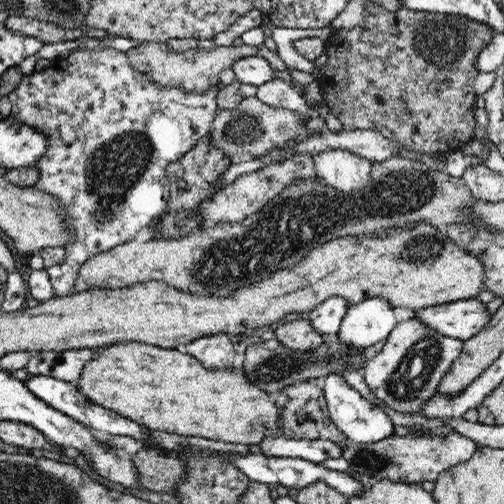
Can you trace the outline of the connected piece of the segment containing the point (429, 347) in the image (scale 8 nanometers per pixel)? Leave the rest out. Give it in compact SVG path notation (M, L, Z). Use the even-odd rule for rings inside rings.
M412 317L394 327L394 330L388 335L382 351L372 359L366 360L361 372L370 392L378 400L384 402L388 408L402 415L416 415L420 413L421 406L426 401L433 399L433 396L437 393L442 377L448 372L450 365L458 358L463 344L464 341L442 336L436 333L434 329L428 329L418 319Z

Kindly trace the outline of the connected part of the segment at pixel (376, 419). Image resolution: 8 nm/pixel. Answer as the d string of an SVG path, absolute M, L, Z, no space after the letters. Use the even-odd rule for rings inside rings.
M330 372L321 381L323 393L327 402L327 407L331 419L342 434L349 438L350 443L370 443L378 442L383 438L388 438L394 434L394 424L388 414L385 414L378 405L371 403L352 385L346 383L339 372Z

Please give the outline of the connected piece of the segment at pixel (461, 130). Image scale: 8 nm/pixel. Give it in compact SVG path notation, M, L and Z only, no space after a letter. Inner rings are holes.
M368 3L363 21L352 29L338 29L325 43L328 61L318 77L322 102L331 108L346 130L388 128L400 147L413 153L441 159L444 154L461 151L474 137L476 97L473 84L478 69L476 58L492 40L493 30L458 14L442 14L402 8L386 10Z

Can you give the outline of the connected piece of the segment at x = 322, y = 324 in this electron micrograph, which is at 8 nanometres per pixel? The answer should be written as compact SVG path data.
M332 297L319 304L308 313L312 331L316 331L320 336L324 334L330 337L336 335L348 307L348 303L340 297Z

